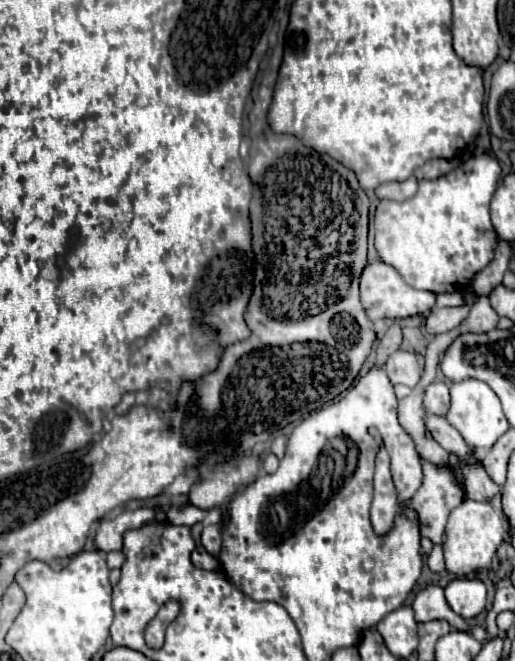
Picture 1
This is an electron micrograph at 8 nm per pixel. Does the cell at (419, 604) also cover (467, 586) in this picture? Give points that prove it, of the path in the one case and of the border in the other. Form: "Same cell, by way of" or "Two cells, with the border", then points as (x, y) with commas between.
Two cells, with the border (444, 586), (445, 598), (447, 599), (449, 606), (457, 614), (459, 614), (459, 616), (462, 616), (464, 619), (469, 621)

